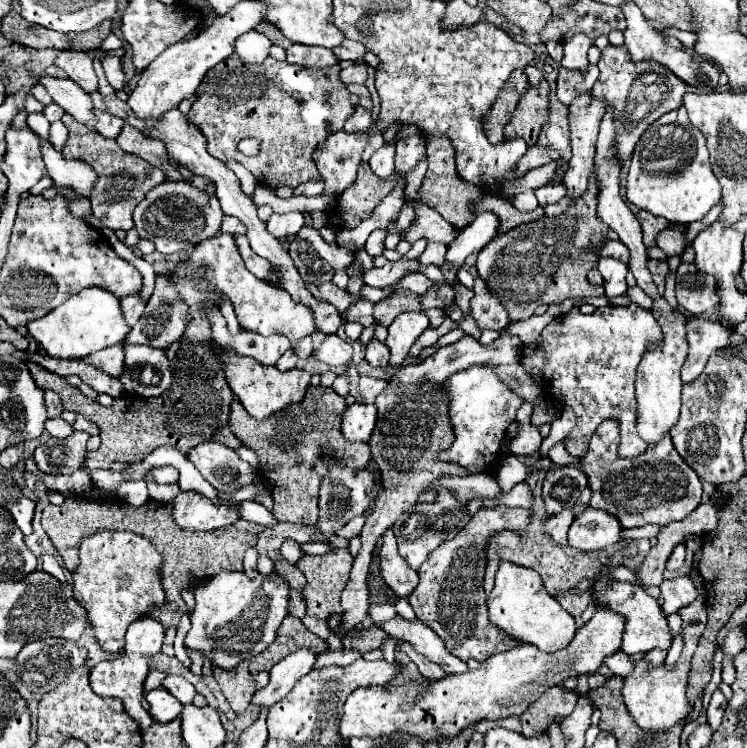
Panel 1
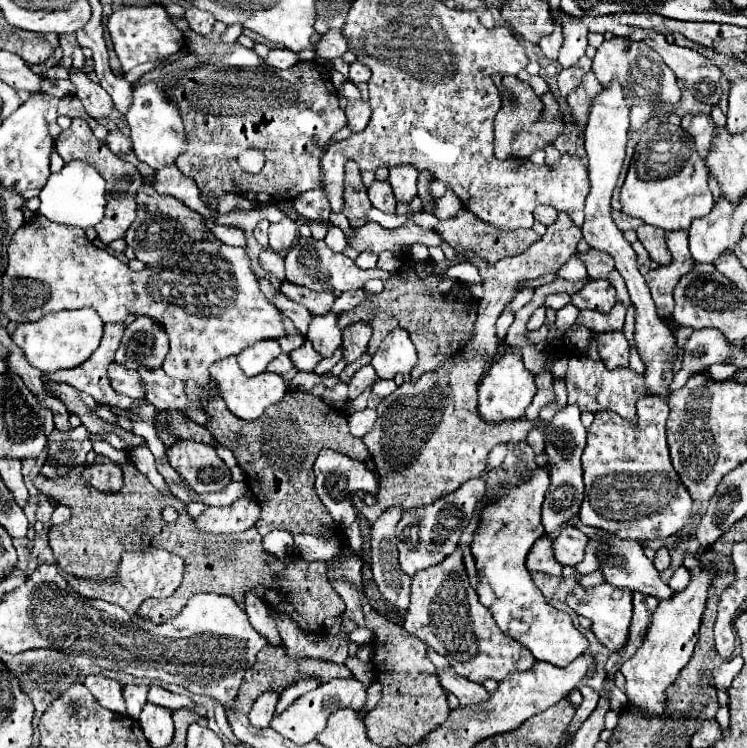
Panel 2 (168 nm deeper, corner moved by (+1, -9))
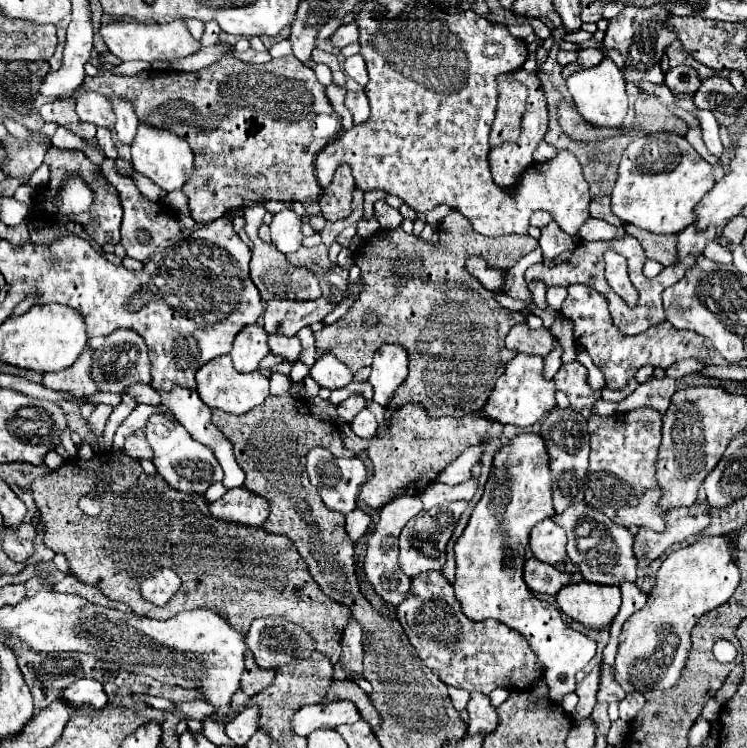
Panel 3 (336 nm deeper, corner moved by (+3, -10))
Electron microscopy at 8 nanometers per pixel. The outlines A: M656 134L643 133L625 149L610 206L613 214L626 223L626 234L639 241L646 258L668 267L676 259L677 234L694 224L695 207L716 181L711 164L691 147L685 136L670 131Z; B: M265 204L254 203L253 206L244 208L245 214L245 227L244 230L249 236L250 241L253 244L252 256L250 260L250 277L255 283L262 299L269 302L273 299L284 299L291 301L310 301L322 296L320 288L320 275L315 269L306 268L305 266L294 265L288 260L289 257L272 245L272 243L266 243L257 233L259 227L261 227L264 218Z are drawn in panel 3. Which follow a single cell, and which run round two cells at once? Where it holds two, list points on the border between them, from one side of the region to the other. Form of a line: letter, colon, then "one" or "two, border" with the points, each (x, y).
A: two, border (626, 224), (631, 223), (651, 232), (676, 234)
B: one

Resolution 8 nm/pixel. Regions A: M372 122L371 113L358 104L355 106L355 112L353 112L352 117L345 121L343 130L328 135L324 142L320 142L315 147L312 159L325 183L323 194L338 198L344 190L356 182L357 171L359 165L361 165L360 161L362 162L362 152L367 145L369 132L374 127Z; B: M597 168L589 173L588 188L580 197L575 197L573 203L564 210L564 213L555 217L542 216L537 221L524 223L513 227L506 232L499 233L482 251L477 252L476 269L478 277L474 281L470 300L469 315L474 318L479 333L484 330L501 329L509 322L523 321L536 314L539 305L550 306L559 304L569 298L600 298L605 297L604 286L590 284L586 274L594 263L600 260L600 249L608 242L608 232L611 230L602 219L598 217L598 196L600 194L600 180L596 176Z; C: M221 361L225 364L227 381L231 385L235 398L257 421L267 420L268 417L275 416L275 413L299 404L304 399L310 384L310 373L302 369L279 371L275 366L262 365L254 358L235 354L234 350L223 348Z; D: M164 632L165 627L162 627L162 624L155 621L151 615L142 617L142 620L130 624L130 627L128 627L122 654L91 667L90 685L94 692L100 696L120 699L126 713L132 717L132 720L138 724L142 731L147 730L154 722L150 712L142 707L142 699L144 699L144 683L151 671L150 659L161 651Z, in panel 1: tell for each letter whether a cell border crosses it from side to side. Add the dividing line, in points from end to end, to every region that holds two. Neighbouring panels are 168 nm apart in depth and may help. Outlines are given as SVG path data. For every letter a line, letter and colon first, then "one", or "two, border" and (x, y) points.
A: two, border (343, 130), (347, 132), (369, 131)
B: two, border (478, 277), (483, 280), (486, 287), (500, 301), (509, 321)
C: one
D: one

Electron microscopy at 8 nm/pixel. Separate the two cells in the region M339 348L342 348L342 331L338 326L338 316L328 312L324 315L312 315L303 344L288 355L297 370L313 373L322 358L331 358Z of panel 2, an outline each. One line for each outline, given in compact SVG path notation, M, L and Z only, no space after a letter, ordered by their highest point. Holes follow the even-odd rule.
M330 312L312 315L306 339L309 339L322 358L331 358L342 348L342 331L338 326L338 316Z
M304 339L300 348L297 348L288 354L293 362L293 367L301 372L313 373L317 363L322 359L321 354L316 352L315 348L309 339Z

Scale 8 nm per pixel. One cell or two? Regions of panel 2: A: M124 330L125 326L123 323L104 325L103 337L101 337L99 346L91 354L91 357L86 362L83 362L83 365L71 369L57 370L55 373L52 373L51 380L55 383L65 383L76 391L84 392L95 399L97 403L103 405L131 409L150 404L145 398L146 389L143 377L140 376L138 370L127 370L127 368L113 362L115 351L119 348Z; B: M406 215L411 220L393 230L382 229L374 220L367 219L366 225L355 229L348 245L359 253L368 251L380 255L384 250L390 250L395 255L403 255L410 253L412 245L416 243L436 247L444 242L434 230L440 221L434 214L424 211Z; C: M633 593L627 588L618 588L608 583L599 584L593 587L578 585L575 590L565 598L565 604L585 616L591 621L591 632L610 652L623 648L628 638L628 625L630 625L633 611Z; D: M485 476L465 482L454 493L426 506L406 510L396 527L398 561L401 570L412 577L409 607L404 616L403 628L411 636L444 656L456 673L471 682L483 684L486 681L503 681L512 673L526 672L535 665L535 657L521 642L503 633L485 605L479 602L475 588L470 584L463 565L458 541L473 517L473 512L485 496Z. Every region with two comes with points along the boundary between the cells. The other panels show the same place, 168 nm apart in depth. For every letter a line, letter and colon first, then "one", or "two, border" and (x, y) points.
A: two, border (113, 362), (107, 368), (110, 385), (119, 393), (131, 397), (144, 398)
B: two, border (415, 214), (412, 219), (417, 224), (433, 229)
C: one
D: two, border (458, 547), (438, 564), (421, 569), (411, 576)

